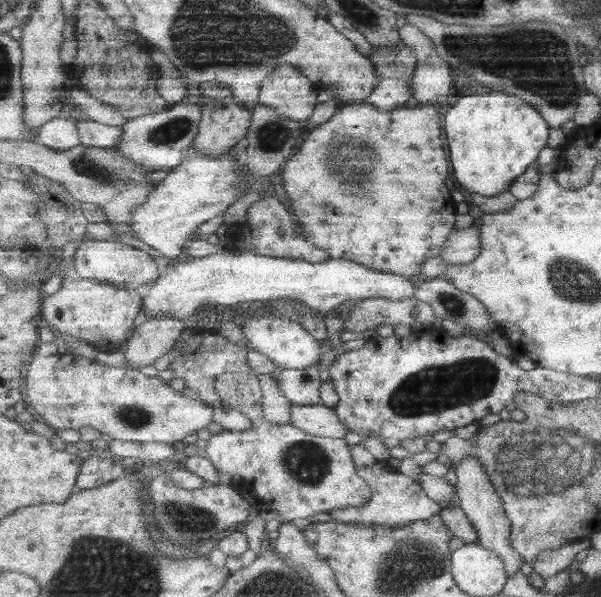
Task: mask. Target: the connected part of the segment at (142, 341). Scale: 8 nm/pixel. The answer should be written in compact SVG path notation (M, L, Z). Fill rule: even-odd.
M156 317L142 323L125 352L130 366L152 366L158 358L172 353L182 334L190 331L188 325L188 321L176 317Z

